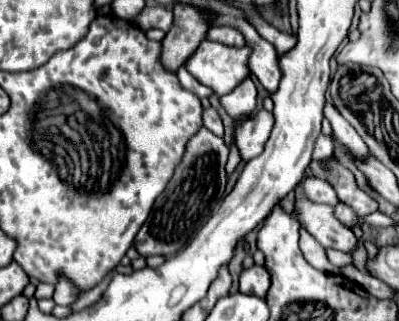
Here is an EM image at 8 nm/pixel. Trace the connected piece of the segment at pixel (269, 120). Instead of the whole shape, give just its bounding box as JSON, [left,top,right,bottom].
[234,109,273,161]

